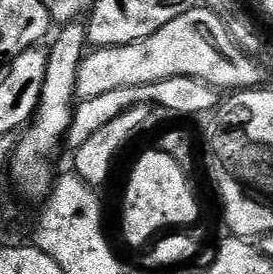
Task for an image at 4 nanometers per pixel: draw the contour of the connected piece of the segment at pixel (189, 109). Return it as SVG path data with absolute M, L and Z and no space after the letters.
M195 77L164 79L160 83L148 83L140 87L116 87L116 91L107 91L105 95L96 95L92 99L81 99L75 104L74 118L64 141L67 146L71 145L71 150L76 151L81 145L88 143L88 139L92 139L92 135L96 135L96 131L100 131L100 127L104 127L108 123L112 123L112 119L124 115L124 111L135 109L140 105L151 107L159 105L160 108L167 109L170 113L179 113L182 117L198 117L201 113L213 114L219 104L219 90L213 89L211 85Z

